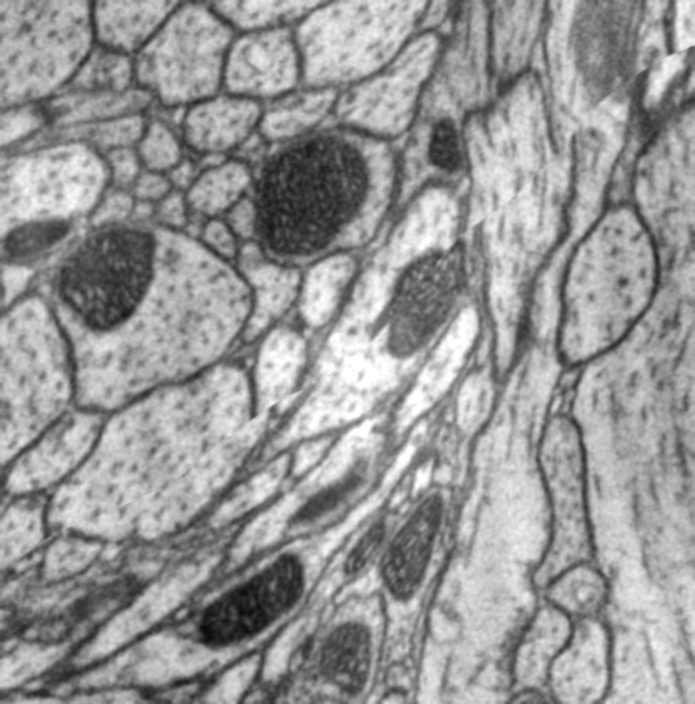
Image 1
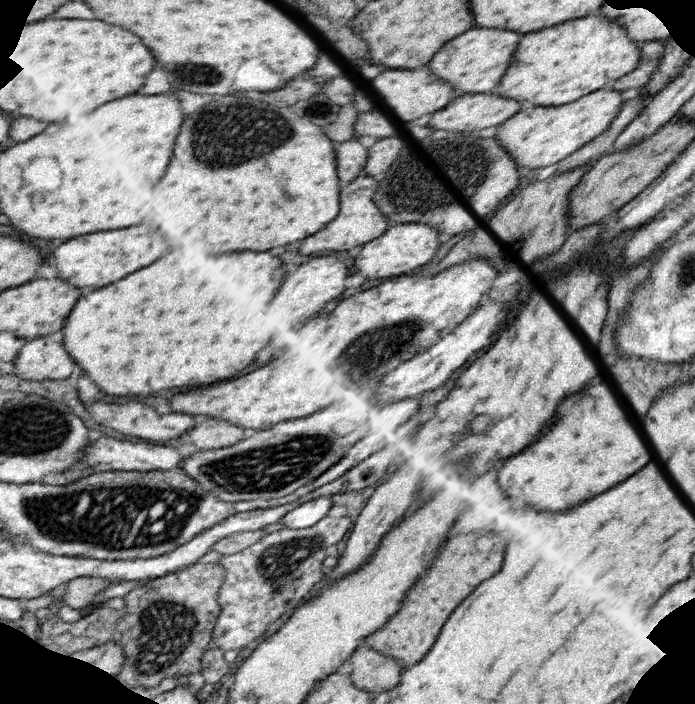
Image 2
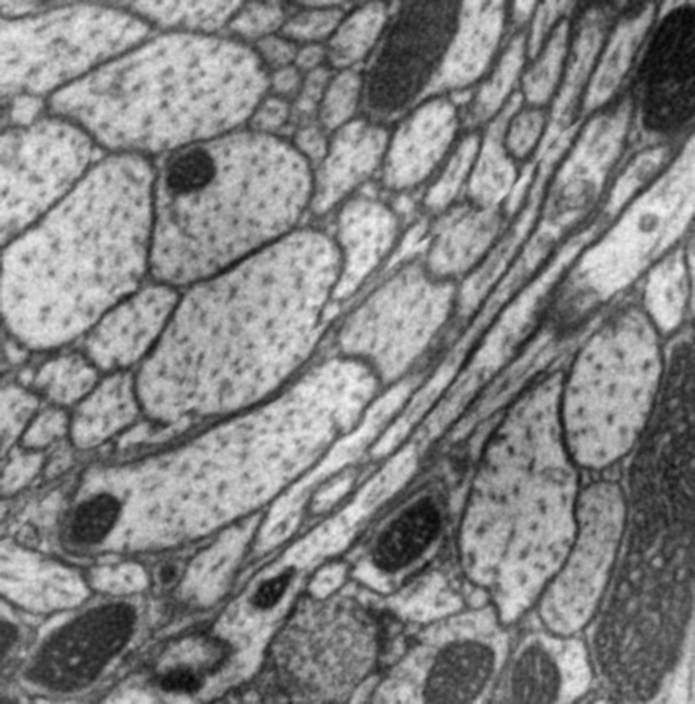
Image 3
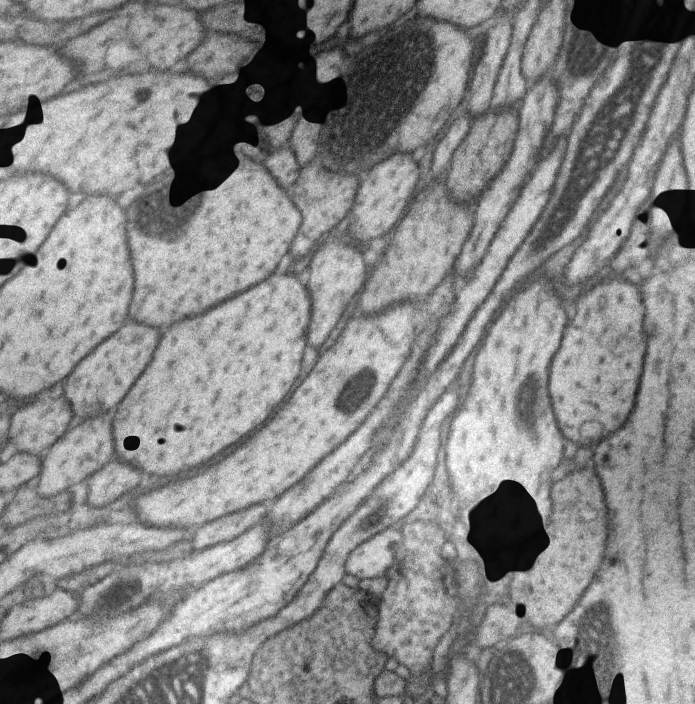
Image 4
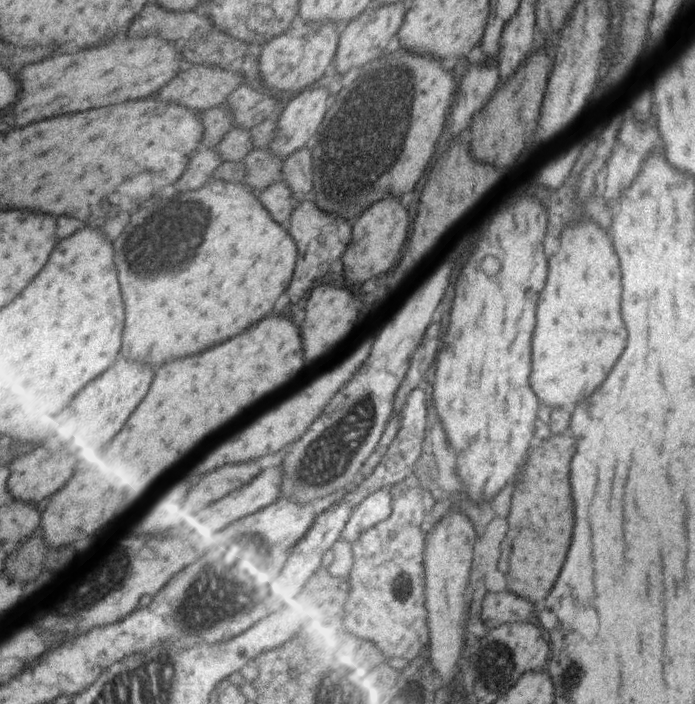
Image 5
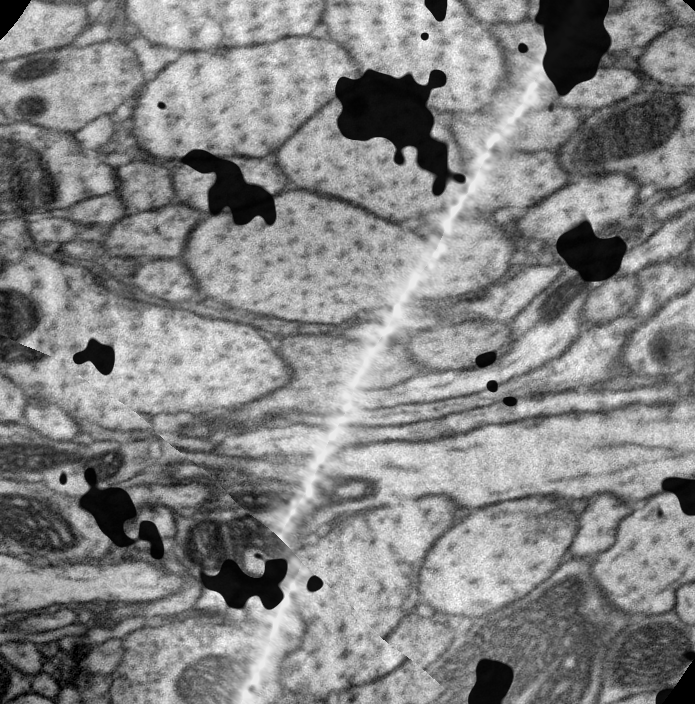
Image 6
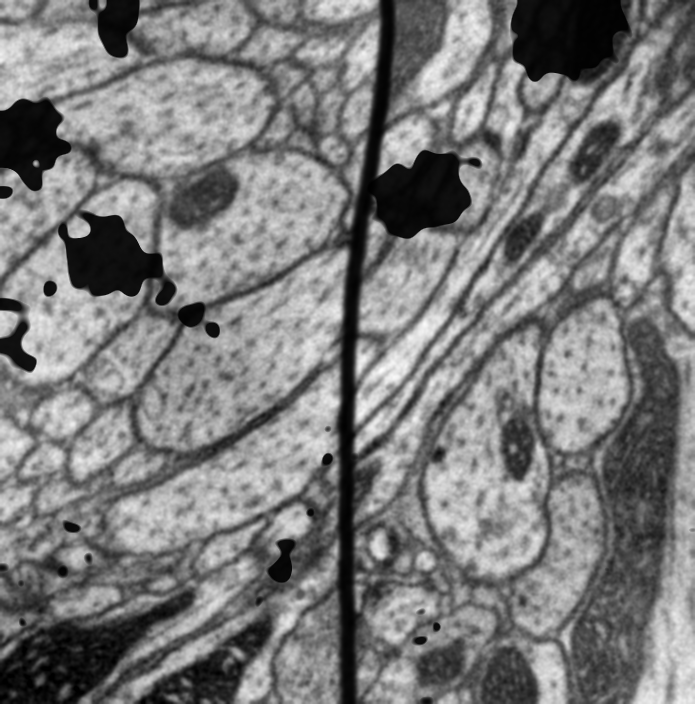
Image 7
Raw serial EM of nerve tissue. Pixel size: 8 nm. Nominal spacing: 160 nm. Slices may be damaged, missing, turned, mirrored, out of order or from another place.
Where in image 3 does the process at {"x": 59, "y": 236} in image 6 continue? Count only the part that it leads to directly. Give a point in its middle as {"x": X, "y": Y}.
{"x": 18, "y": 475}

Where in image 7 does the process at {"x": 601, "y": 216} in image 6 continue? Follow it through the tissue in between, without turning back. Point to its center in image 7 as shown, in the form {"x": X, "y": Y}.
{"x": 402, "y": 149}

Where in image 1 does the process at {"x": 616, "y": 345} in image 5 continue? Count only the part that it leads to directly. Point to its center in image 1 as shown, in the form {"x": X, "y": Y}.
{"x": 608, "y": 283}

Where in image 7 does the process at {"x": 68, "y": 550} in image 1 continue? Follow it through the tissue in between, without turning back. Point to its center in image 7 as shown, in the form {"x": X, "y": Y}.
{"x": 139, "y": 465}

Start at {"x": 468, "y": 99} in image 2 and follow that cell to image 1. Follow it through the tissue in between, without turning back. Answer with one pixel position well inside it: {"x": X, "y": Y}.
{"x": 298, "y": 113}

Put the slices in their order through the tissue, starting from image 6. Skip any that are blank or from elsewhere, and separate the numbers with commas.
6, 3, 7, 4, 5, 2, 1

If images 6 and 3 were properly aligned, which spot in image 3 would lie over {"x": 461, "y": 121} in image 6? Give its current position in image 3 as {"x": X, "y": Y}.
{"x": 286, "y": 100}

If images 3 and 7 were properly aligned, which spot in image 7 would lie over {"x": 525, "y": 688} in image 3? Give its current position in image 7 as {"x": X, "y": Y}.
{"x": 508, "y": 694}

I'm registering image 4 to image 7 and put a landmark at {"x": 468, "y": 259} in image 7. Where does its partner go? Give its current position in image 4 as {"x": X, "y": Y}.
{"x": 470, "y": 277}

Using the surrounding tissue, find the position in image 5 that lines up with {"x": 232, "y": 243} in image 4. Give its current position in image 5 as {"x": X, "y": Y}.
{"x": 244, "y": 257}

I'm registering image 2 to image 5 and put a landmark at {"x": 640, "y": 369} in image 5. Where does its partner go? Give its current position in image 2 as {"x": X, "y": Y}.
{"x": 591, "y": 537}

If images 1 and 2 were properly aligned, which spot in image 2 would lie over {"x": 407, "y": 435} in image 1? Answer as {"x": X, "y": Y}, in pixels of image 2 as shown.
{"x": 333, "y": 449}

